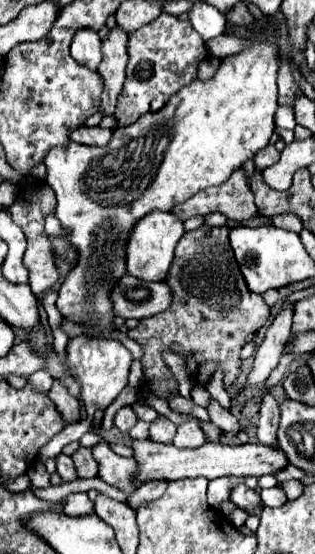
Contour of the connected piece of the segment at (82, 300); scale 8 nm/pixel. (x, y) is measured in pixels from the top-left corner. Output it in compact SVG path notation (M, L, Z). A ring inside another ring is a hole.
M258 33L246 35L252 41L252 47L224 57L216 75L210 81L192 81L182 87L158 113L146 113L130 127L116 129L106 147L88 147L78 143L68 143L66 147L54 147L46 155L48 177L46 183L54 189L58 207L56 217L66 229L66 241L78 251L78 261L72 271L66 275L56 309L64 319L92 327L94 333L116 331L114 311L110 307L110 287L126 275L126 257L124 249L130 241L134 225L146 217L150 211L172 211L174 205L190 199L194 193L222 185L232 171L240 169L248 159L252 159L260 149L264 149L274 133L274 113L278 109L278 65L280 53L272 41L260 39Z

